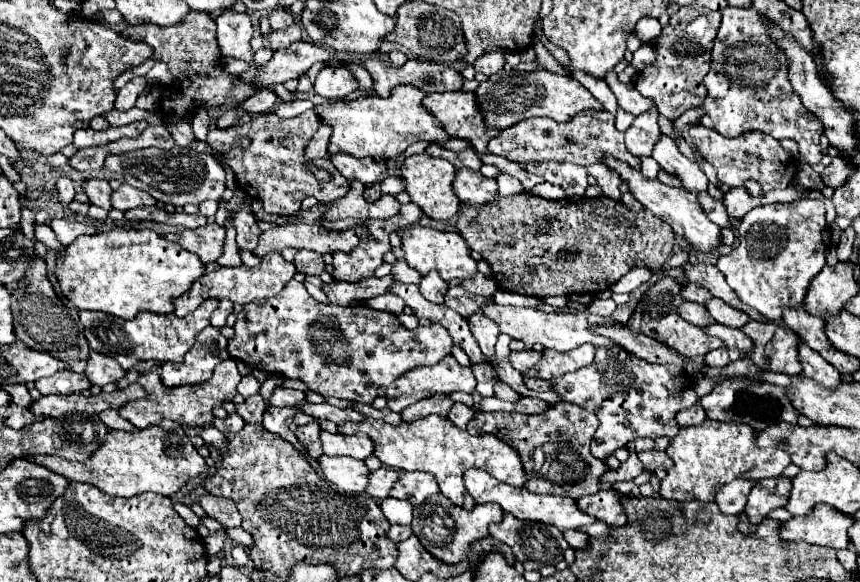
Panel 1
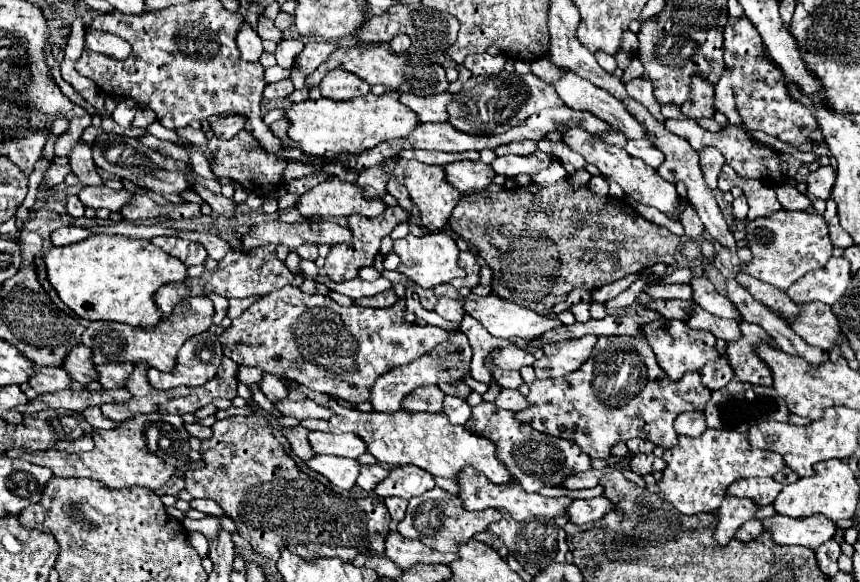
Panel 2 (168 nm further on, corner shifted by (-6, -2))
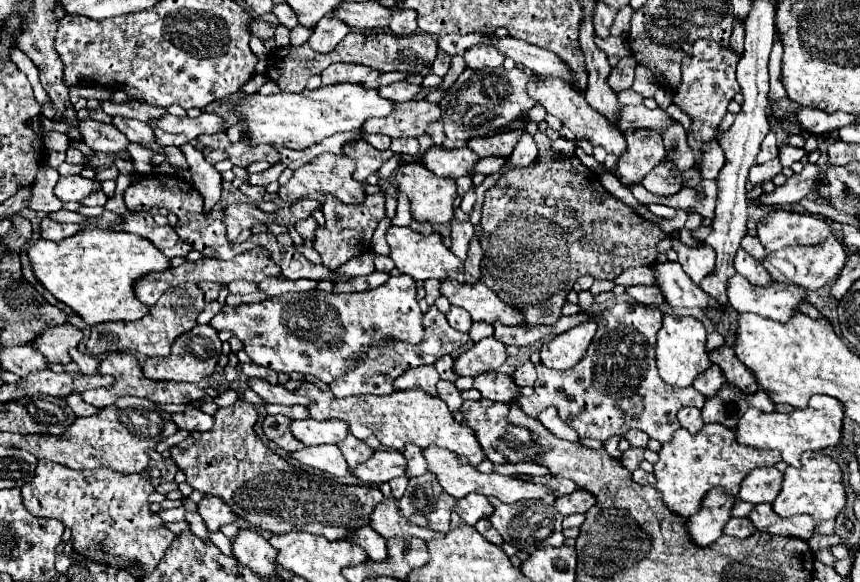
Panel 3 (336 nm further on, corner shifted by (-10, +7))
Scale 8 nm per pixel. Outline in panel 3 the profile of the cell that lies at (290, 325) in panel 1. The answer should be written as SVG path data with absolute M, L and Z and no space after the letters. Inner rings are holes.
M396 275L390 277L388 283L380 285L378 289L370 289L364 293L326 293L326 291L298 291L298 293L284 293L266 299L264 303L242 303L238 307L224 305L222 311L210 321L216 331L232 331L242 345L246 355L256 365L270 367L282 373L302 373L310 375L318 381L332 383L336 377L344 375L350 367L354 367L362 355L368 353L374 345L386 343L408 343L418 345L424 337L422 325L424 313L416 303L416 283L410 275Z

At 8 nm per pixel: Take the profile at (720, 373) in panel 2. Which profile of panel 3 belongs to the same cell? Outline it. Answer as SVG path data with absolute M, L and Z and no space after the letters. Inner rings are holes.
M710 365L706 371L702 371L696 381L694 381L694 387L706 395L706 397L712 397L722 385L724 385L724 377L722 377L722 369L718 369L718 365Z

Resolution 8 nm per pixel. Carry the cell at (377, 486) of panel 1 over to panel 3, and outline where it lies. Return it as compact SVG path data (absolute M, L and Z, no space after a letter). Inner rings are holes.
M352 435L344 443L340 443L338 447L344 453L350 467L358 467L358 463L368 461L368 457L372 457L372 453L374 453L364 441L360 441L360 439L352 437Z

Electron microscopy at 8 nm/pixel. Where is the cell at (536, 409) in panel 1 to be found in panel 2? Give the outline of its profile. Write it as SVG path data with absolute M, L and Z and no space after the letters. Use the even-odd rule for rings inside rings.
M500 388L500 394L496 396L494 404L498 408L504 410L512 410L512 412L520 412L526 408L526 398L518 392L518 390L510 390L510 388Z

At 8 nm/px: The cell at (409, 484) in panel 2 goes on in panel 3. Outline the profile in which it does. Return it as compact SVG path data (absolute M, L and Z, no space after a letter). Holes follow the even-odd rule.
M374 451L374 455L358 465L352 473L364 481L366 485L382 485L382 483L388 483L396 477L402 477L406 475L408 471L408 463L406 463L406 457L402 453L394 453L394 451Z

